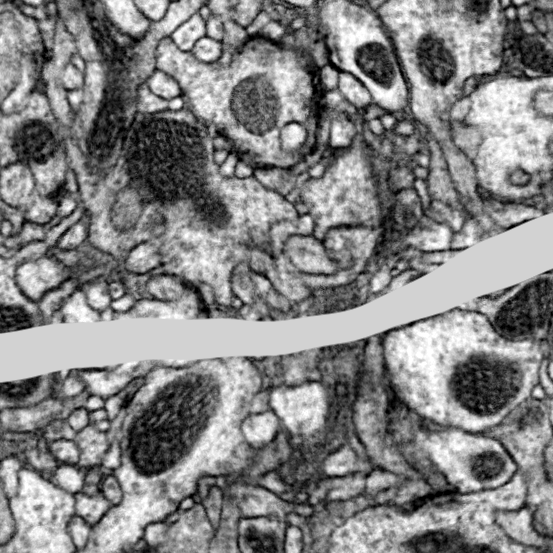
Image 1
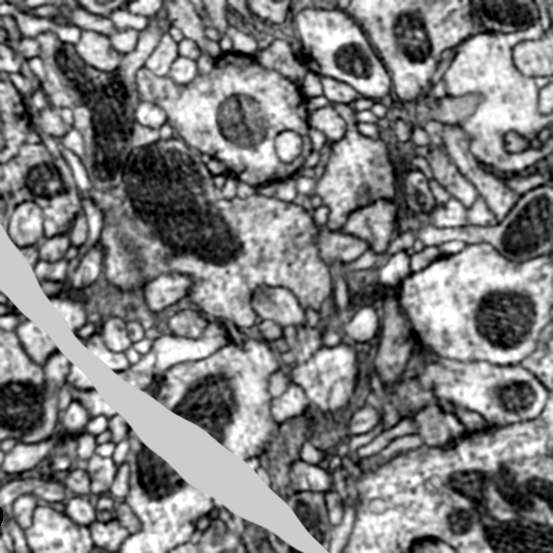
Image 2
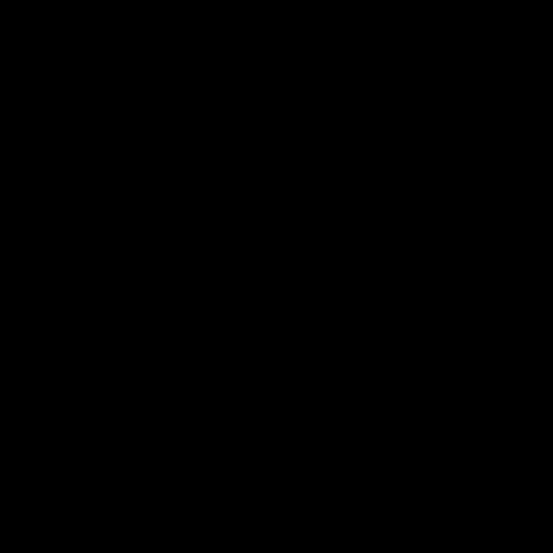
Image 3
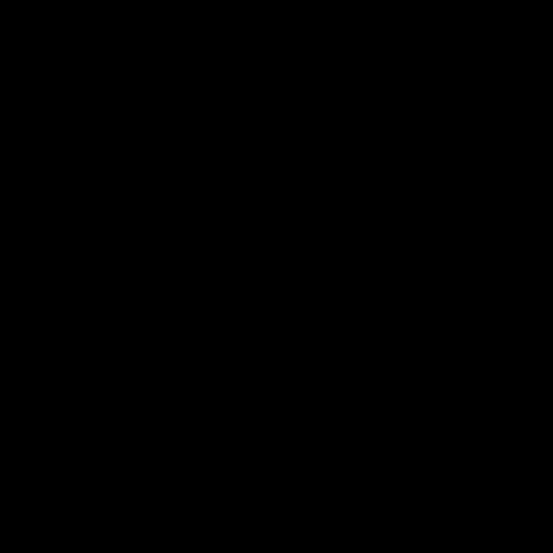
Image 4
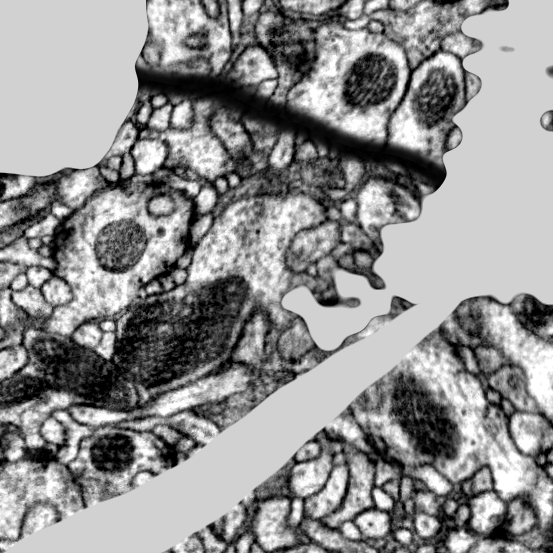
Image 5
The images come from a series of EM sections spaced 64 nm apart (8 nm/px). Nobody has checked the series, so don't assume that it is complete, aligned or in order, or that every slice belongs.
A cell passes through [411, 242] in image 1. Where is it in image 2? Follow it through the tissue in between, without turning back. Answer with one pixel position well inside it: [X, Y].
[453, 213]

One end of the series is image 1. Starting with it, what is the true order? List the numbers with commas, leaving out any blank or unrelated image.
1, 2, 5

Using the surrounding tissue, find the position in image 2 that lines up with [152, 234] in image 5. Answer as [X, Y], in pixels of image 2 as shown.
[259, 149]

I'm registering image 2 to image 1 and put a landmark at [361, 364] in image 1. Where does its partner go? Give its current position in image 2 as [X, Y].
[380, 319]

